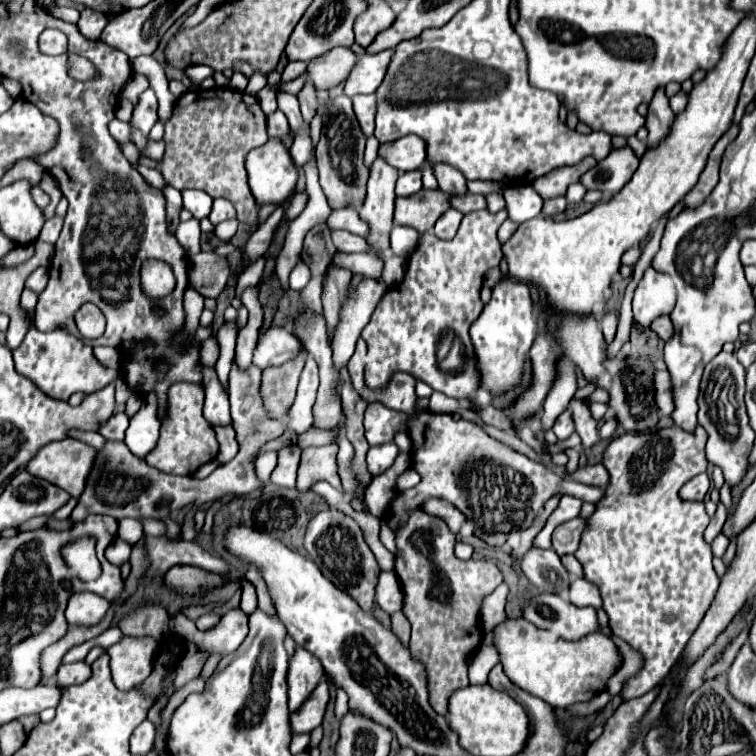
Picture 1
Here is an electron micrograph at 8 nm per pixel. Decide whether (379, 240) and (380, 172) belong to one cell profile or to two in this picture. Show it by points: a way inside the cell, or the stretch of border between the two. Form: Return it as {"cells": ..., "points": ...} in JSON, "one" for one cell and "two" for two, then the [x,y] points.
{"cells":"one","points":[[386,206]]}

